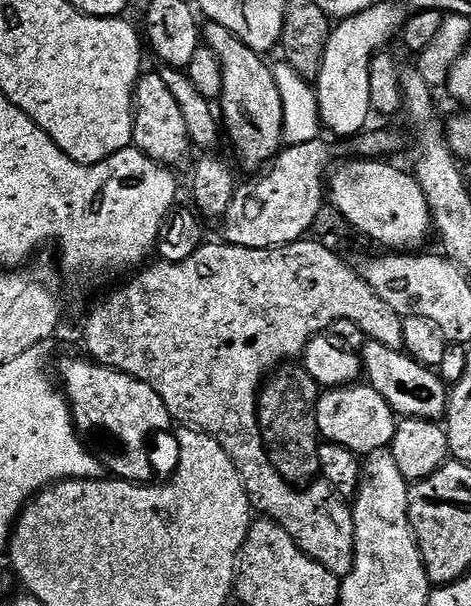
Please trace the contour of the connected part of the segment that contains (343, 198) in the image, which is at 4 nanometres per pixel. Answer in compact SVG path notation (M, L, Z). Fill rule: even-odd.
M353 159L347 165L333 170L328 183L328 197L336 208L348 219L355 230L358 229L366 237L387 245L390 251L408 251L410 247L422 244L426 236L431 236L432 220L428 199L424 199L424 191L420 191L418 181L409 172L397 169L386 159Z

